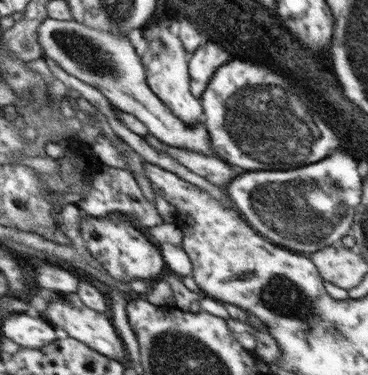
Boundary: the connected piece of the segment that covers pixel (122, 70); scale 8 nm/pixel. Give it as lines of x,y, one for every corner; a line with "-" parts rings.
46,17
38,27
37,39
43,52
52,58
60,68
63,68
78,80
100,90
108,98
113,108
134,115
138,120
141,120
148,127
149,133
158,140
173,147
203,155
214,155
205,123
201,121
196,126
188,126
185,122
182,122
182,119
176,118
173,112
163,103
163,100
160,100
160,97
156,96
156,93
148,87
145,66
141,57
134,51
134,47
132,47
132,43
130,43
126,34
104,32
99,28
91,28
91,25
80,24
74,20
54,20

